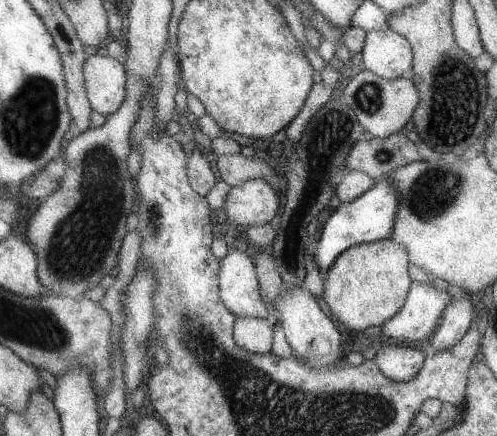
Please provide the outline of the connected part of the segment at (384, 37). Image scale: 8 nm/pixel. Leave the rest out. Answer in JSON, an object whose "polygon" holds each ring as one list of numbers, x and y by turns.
{"polygon":[[389,28,368,31,360,53,365,70,383,79,401,77,412,64,409,42]]}

